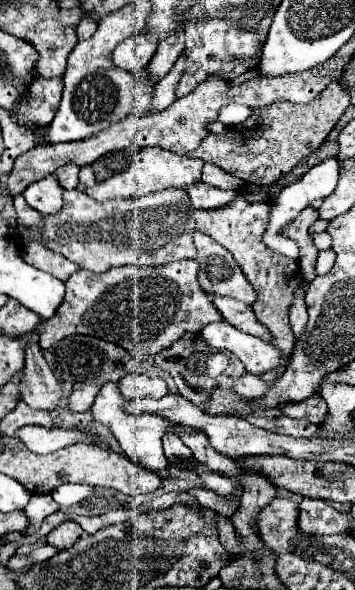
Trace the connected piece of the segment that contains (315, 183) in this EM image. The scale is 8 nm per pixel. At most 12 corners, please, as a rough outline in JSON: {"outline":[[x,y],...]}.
{"outline":[[335,157],[311,167],[271,205],[265,245],[299,259],[283,233],[315,199],[331,195],[339,177]]}

